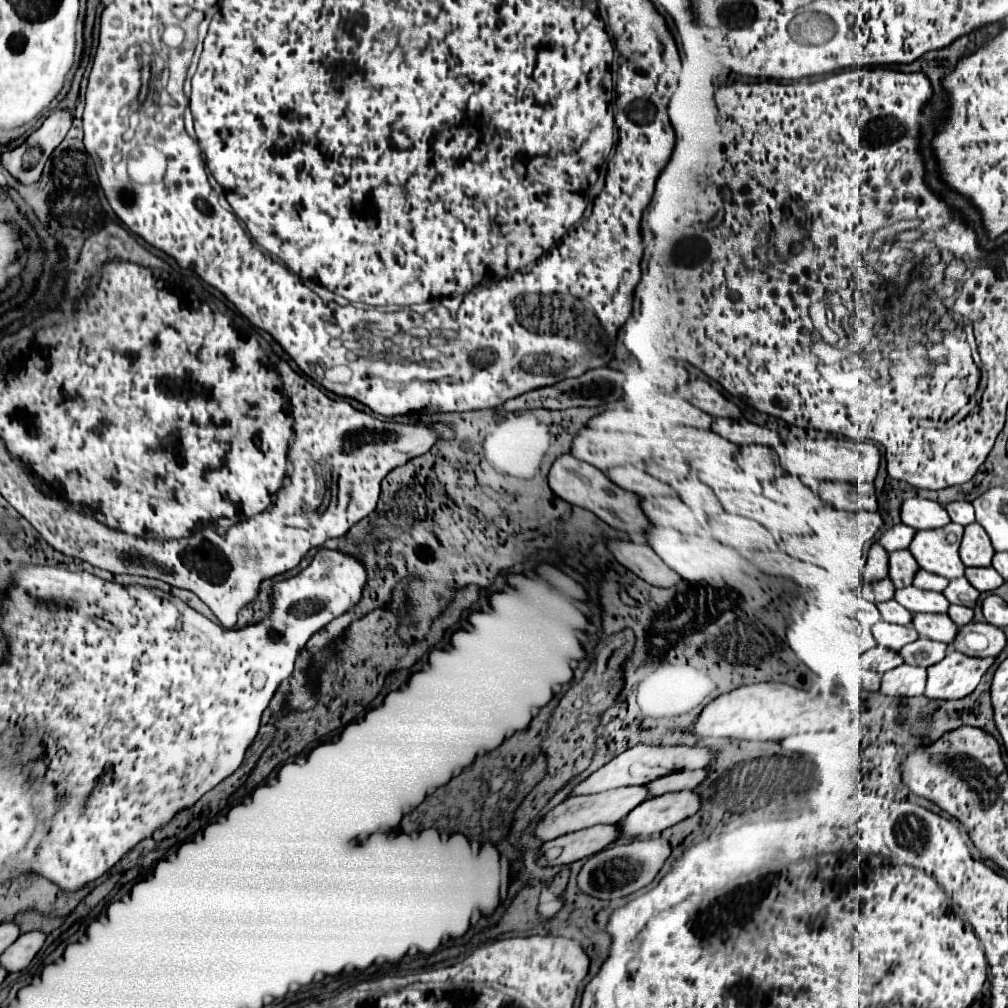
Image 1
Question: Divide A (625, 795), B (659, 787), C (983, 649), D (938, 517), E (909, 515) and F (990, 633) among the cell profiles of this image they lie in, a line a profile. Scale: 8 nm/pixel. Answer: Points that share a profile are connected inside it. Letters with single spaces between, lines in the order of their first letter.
A
B
C F
D E

